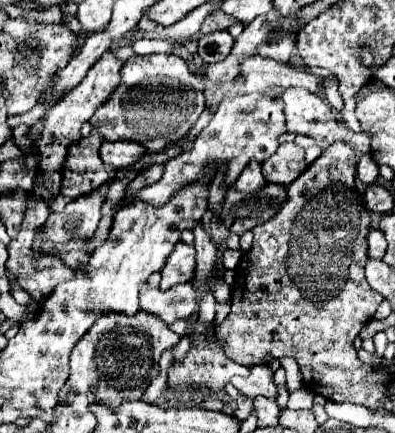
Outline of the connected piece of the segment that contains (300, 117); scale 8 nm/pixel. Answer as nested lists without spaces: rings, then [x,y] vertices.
[[[288,88],[288,90],[284,90],[284,94],[280,98],[284,100],[284,114],[286,114],[286,130],[288,132],[306,134],[306,136],[314,138],[320,148],[328,148],[330,144],[342,140],[342,142],[348,142],[350,146],[358,148],[360,152],[368,152],[370,150],[368,134],[364,134],[364,132],[356,134],[350,128],[346,128],[342,122],[338,122],[334,118],[334,114],[330,112],[330,108],[322,102],[322,98],[318,94],[312,94],[308,90],[304,90],[304,88]]]

